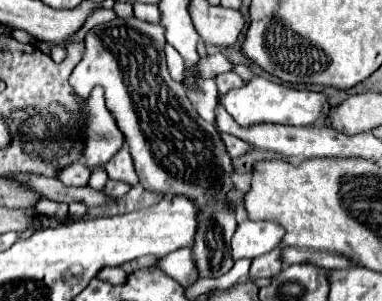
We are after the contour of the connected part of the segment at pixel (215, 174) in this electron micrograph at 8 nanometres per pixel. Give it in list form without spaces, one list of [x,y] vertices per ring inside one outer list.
[[[117,19],[103,25],[93,27],[85,35],[85,51],[81,61],[75,65],[69,85],[79,97],[87,97],[95,85],[101,85],[105,89],[105,103],[109,111],[113,113],[117,125],[125,133],[125,141],[131,149],[131,157],[135,163],[135,171],[139,175],[139,181],[145,189],[173,197],[173,195],[189,195],[197,197],[197,205],[201,205],[201,229],[197,229],[195,245],[193,245],[193,257],[199,271],[199,277],[221,277],[233,267],[231,257],[231,237],[237,229],[235,213],[221,213],[217,209],[217,197],[233,185],[231,173],[231,157],[225,153],[225,145],[215,129],[215,125],[203,121],[199,113],[195,111],[193,103],[189,101],[185,87],[171,79],[165,63],[165,29],[157,23],[147,23],[139,19]]]

